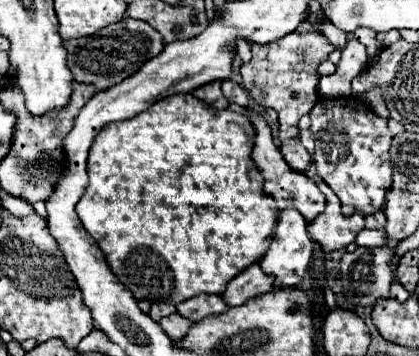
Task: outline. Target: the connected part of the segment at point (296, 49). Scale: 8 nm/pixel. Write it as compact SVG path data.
M310 30L310 32L292 32L286 34L280 40L268 42L268 44L250 44L252 50L252 60L244 62L240 66L240 74L242 74L242 86L248 90L248 94L266 108L274 108L278 112L278 138L280 138L280 150L284 154L284 160L290 164L290 168L298 170L298 172L306 172L312 156L306 152L306 148L300 144L300 132L298 132L298 120L300 116L308 114L312 110L312 106L320 100L318 96L318 82L320 82L320 74L318 74L318 66L320 62L328 60L328 54L334 52L334 46L330 44L330 40L318 32L318 30Z

